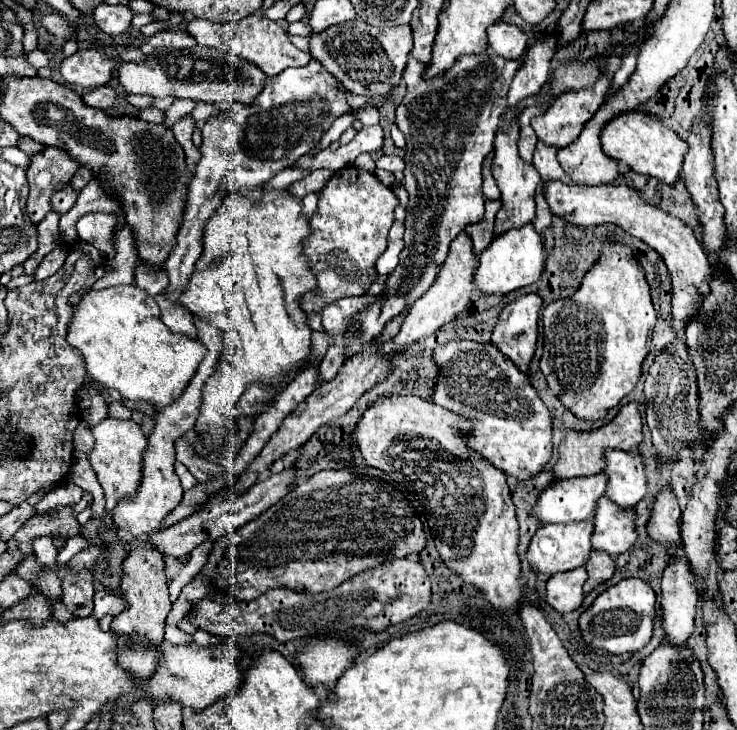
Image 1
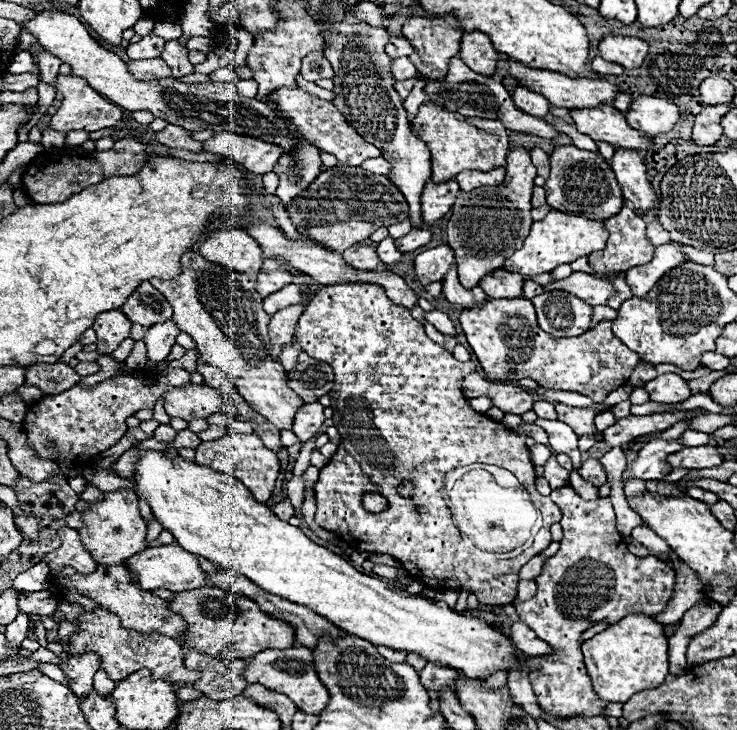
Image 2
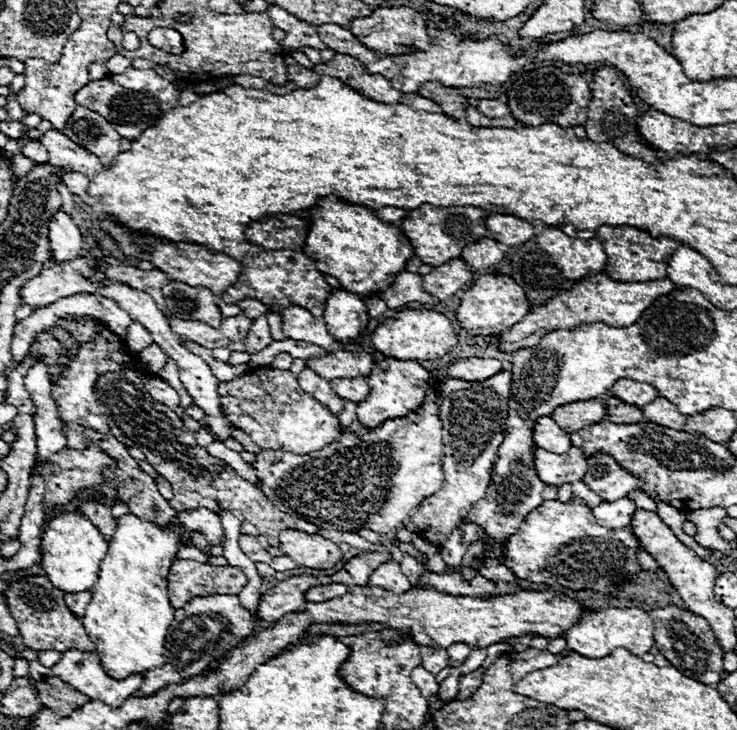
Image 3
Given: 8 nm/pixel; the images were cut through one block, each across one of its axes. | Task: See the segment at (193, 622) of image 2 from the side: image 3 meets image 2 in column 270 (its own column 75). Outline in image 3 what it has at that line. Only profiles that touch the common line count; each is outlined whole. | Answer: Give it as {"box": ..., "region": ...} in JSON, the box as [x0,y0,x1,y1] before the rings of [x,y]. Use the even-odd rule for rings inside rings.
{"box":[2,576,94,652],"region":[[[24,576],[12,582],[2,594],[6,594],[6,604],[10,606],[10,614],[18,624],[22,642],[32,650],[80,650],[80,652],[94,652],[94,642],[86,634],[82,622],[70,612],[64,604],[64,592],[56,590],[46,576]]]}

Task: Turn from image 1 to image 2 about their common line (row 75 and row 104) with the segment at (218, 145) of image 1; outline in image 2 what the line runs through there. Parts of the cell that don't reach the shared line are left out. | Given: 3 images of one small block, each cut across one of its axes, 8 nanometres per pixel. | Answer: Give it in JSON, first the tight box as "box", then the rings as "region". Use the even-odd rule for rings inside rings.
{"box":[270,88,380,166],"region":[[[280,88],[280,90],[276,90],[276,94],[270,96],[270,100],[278,102],[278,108],[288,118],[292,118],[292,122],[300,128],[300,132],[306,136],[308,142],[314,142],[314,146],[320,148],[322,152],[334,154],[340,164],[360,166],[364,160],[380,156],[380,150],[376,146],[368,144],[330,102],[320,100],[316,96],[310,96],[302,88]]]}

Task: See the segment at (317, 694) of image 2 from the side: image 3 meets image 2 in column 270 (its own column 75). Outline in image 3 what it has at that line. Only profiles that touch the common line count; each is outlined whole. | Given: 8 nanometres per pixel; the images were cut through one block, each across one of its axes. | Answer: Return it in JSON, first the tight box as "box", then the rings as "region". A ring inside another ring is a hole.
{"box":[52,650,142,708],"region":[[[66,650],[66,652],[62,654],[62,658],[52,666],[52,672],[54,672],[54,676],[58,676],[58,678],[64,680],[66,684],[70,684],[74,690],[86,694],[86,696],[92,698],[92,700],[104,702],[104,704],[108,704],[108,706],[112,706],[112,708],[122,706],[122,702],[124,702],[128,696],[132,696],[132,694],[140,688],[140,682],[142,682],[142,674],[132,674],[132,676],[128,676],[126,680],[114,680],[114,678],[110,678],[110,676],[104,672],[104,668],[102,668],[100,658],[98,658],[96,652]]]}

